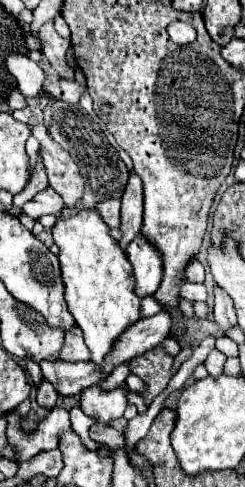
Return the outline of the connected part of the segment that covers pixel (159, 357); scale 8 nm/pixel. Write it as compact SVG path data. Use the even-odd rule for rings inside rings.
M163 345L153 347L153 349L145 351L141 357L133 357L129 361L131 373L135 373L147 385L145 391L141 391L145 405L149 405L153 401L153 397L157 397L167 387L169 379L173 377L173 369L171 369L173 361L175 361L175 357L169 355L163 349Z

